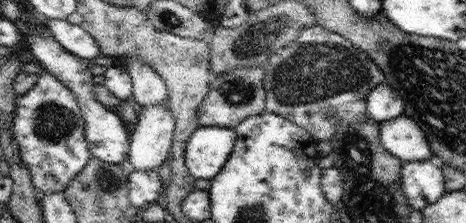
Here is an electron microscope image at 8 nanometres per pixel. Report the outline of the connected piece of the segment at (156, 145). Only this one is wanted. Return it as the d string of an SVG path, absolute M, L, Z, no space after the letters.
M164 104L138 111L138 122L131 126L127 158L135 170L157 170L167 160L173 145L174 116Z

